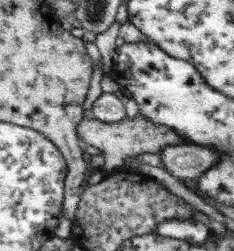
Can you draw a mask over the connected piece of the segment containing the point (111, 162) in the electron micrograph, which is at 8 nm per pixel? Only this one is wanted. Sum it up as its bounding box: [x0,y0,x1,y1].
[77,115,190,173]

